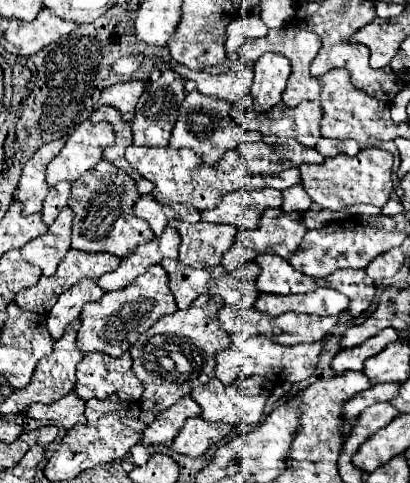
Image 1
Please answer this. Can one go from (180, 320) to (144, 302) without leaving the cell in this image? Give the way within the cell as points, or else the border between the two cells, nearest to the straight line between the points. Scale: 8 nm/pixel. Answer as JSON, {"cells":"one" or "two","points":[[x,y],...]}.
{"cells":"two","points":[[129,352],[131,345],[135,344],[141,333],[150,329],[161,317],[175,313],[178,310]]}

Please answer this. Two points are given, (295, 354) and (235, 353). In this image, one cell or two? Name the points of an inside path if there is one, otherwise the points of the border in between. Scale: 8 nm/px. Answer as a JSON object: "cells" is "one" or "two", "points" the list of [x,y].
{"cells":"one","points":[[289,353],[279,350]]}

